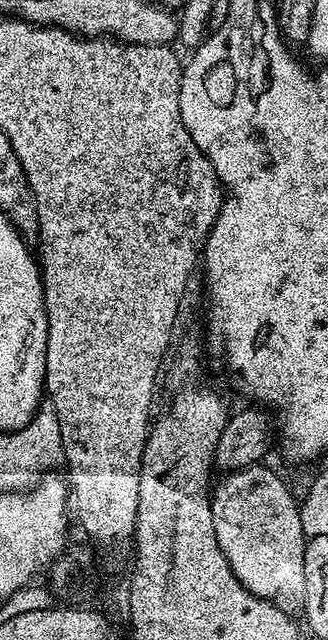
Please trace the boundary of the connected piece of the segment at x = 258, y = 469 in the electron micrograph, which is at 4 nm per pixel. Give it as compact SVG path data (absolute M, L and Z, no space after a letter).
M260 464L227 473L213 487L210 509L216 538L233 573L257 597L273 602L291 614L305 609L307 582L304 576L304 535L298 500L285 482Z

